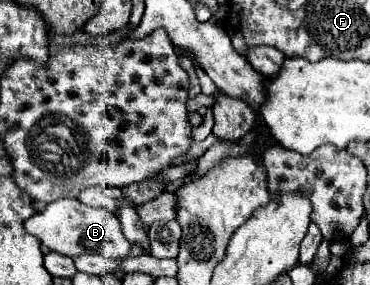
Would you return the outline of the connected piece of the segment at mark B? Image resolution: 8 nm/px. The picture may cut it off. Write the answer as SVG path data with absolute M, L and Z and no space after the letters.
M62 198L46 204L46 208L28 218L24 226L44 246L72 258L80 254L102 254L106 258L124 258L130 252L130 242L122 234L118 218L104 208L86 206L76 198Z

